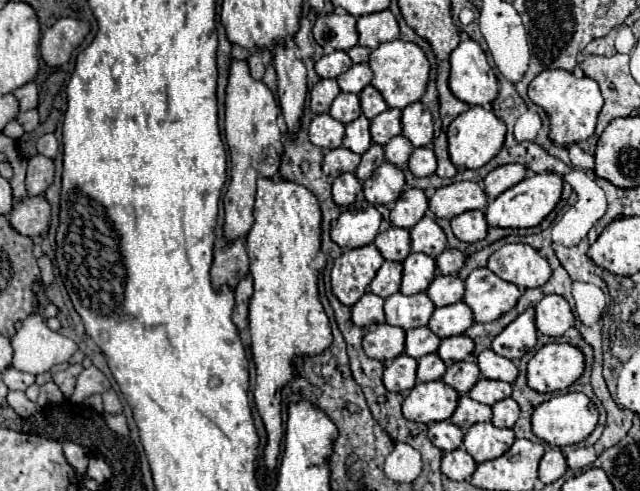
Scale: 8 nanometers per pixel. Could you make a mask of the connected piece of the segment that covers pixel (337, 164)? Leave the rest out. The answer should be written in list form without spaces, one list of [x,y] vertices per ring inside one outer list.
[[[344,147],[330,149],[330,151],[326,151],[326,155],[324,155],[322,171],[324,171],[328,177],[336,177],[336,175],[340,175],[340,173],[354,171],[354,169],[358,167],[358,161],[360,161],[360,157],[358,157],[356,153],[352,153],[350,149],[344,149]]]

